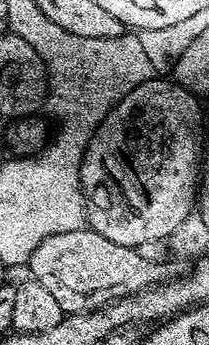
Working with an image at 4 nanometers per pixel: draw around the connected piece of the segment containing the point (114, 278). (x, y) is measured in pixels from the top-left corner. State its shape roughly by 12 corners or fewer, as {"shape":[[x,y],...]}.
{"shape":[[89,228],[36,244],[29,277],[63,315],[179,277]]}

